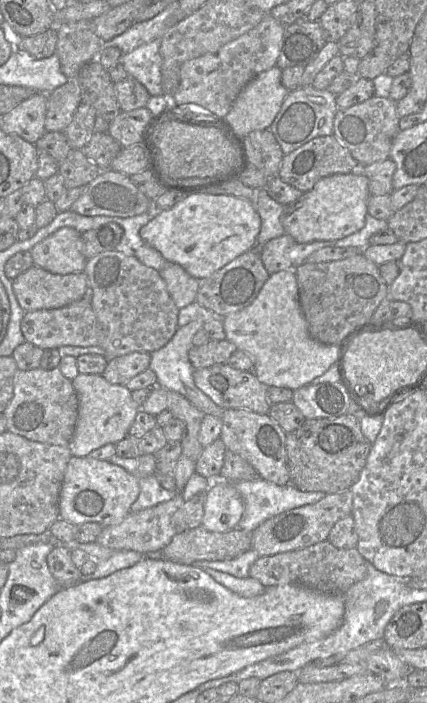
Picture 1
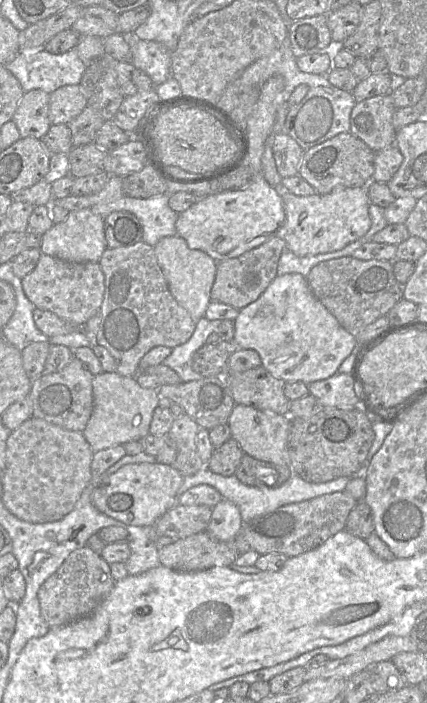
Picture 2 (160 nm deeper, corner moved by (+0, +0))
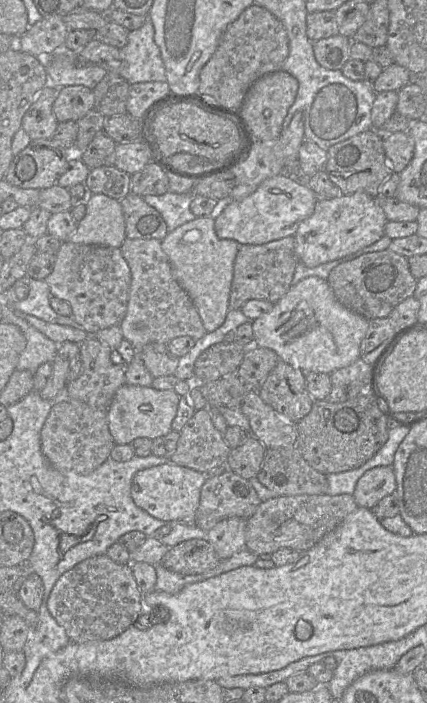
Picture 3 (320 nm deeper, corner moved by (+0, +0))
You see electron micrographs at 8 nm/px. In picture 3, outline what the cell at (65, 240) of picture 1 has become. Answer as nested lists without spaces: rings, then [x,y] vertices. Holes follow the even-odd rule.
[[[92,194],[85,204],[86,214],[68,242],[120,248],[126,240],[120,201],[104,194]]]

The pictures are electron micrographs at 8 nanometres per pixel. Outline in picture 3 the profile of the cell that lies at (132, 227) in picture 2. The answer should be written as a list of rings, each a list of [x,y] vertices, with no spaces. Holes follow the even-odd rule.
[[[129,193],[120,203],[125,219],[127,239],[157,239],[162,241],[169,233],[162,215],[148,205],[142,196]]]

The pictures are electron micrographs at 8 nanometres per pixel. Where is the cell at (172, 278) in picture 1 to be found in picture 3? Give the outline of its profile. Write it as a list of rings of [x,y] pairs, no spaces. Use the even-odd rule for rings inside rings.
[[[196,217],[177,227],[161,241],[174,278],[194,303],[207,332],[219,328],[230,310],[229,296],[233,279],[234,261],[240,244],[221,239],[215,231],[215,217]]]

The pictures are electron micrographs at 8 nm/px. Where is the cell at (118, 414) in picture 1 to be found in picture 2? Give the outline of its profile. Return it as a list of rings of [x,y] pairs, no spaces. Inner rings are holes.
[[[117,372],[95,375],[92,386],[93,410],[82,433],[94,452],[149,435],[153,413],[160,403],[158,389],[143,388],[135,377],[125,377]]]

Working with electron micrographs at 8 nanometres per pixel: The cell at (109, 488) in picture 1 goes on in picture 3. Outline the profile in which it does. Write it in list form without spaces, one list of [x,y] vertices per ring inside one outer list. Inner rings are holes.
[[[172,463],[146,468],[134,475],[131,484],[131,497],[139,508],[156,519],[195,523],[203,484],[211,476],[226,470],[226,468],[220,468],[209,472],[198,472]]]

